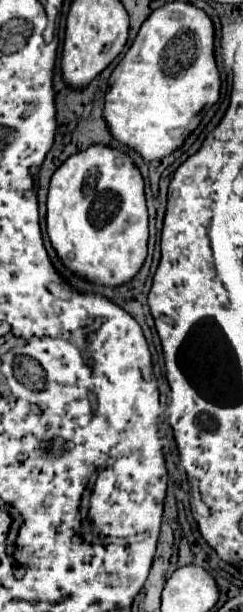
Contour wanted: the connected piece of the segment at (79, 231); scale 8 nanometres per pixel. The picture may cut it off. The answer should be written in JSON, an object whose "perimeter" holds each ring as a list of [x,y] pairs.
{"perimeter":[[[96,144],[70,156],[50,180],[46,206],[48,238],[70,272],[98,286],[122,286],[138,274],[146,260],[148,210],[144,180],[126,154]]]}

